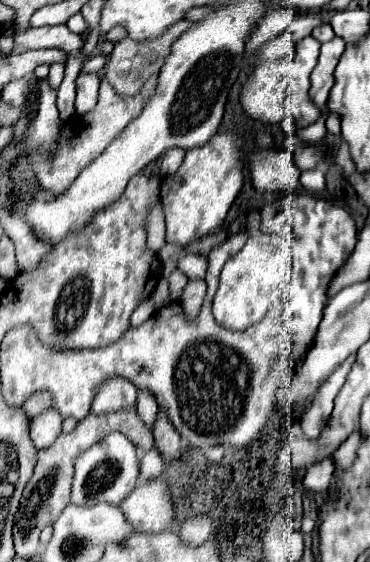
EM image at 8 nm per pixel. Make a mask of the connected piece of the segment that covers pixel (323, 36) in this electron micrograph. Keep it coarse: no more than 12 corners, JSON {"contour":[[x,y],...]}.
{"contour":[[320,24],[312,36],[320,42],[328,42],[334,36],[330,24]]}

